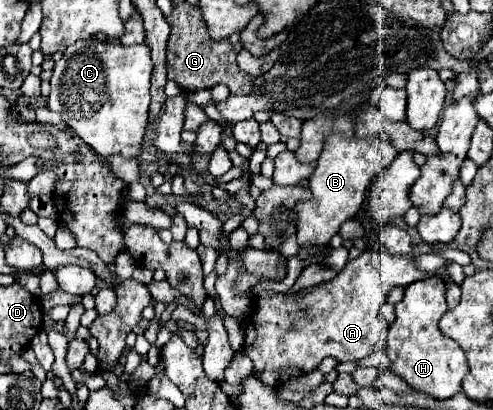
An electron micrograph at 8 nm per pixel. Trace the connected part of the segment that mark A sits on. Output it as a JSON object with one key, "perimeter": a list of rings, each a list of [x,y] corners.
{"perimeter":[[[366,250],[356,260],[350,260],[346,268],[338,272],[338,276],[332,282],[306,288],[304,292],[298,292],[292,296],[288,294],[268,296],[266,292],[260,294],[258,296],[258,322],[254,324],[254,318],[252,322],[246,322],[248,330],[244,332],[244,346],[246,346],[244,350],[254,362],[254,376],[262,380],[264,384],[276,388],[280,382],[286,382],[294,376],[314,370],[326,356],[332,356],[338,362],[354,362],[354,360],[362,360],[374,354],[376,350],[380,350],[380,344],[386,344],[390,324],[379,317],[379,313],[382,302],[388,300],[390,290],[396,286],[406,288],[408,284],[422,280],[422,278],[430,278],[430,276],[438,276],[446,284],[450,280],[450,274],[444,268],[434,270],[434,272],[424,272],[416,268],[412,256],[406,258],[406,256],[392,256],[392,254],[378,252],[378,250]]]}

